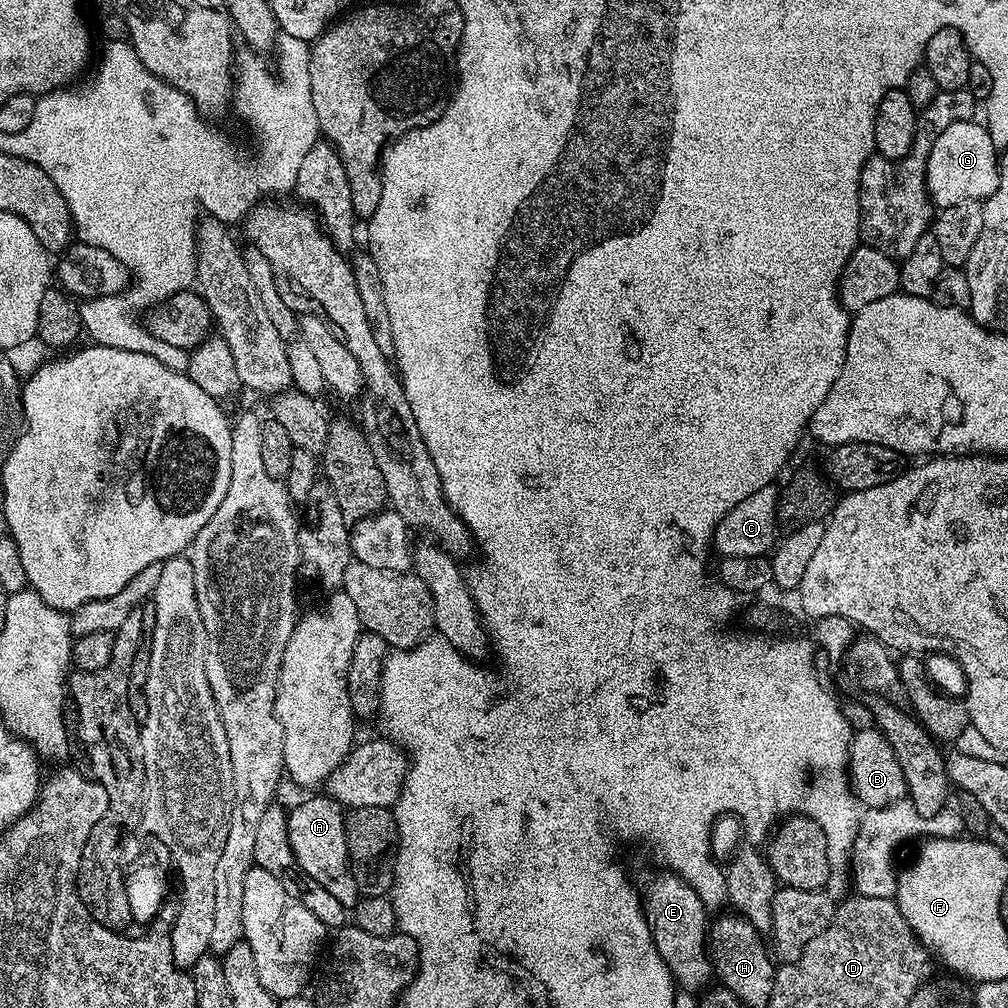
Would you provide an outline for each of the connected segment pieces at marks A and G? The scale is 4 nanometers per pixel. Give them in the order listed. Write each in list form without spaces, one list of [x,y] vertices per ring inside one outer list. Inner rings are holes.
[[[316,794],[305,795],[308,797],[306,797],[301,804],[294,805],[288,812],[290,850],[294,850],[296,865],[300,867],[300,871],[303,872],[304,875],[314,878],[314,882],[318,882],[318,886],[323,886],[326,890],[330,890],[330,894],[334,894],[334,898],[338,898],[338,902],[342,902],[344,908],[349,910],[355,909],[358,893],[356,890],[356,883],[354,882],[354,874],[348,865],[346,826],[344,825],[346,809],[332,796],[327,794],[320,794],[320,796],[312,795]]]
[[[975,119],[959,120],[954,122],[954,126],[946,126],[946,130],[942,130],[942,134],[938,134],[938,138],[930,150],[930,158],[926,162],[924,173],[928,179],[928,197],[932,199],[932,203],[937,209],[958,206],[958,202],[967,200],[983,202],[990,194],[994,194],[994,190],[998,186],[1000,162],[997,146],[990,138],[987,127],[983,123],[976,123]]]

